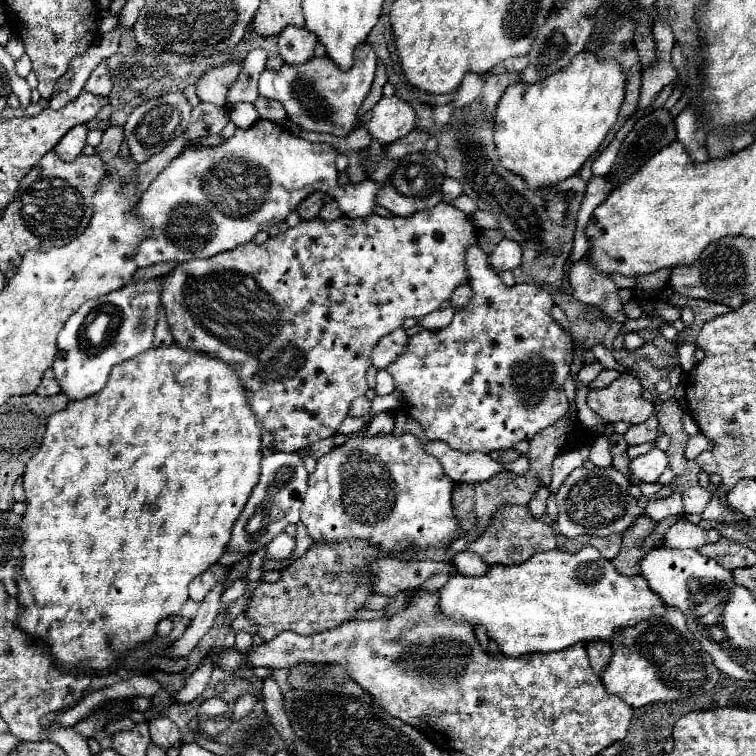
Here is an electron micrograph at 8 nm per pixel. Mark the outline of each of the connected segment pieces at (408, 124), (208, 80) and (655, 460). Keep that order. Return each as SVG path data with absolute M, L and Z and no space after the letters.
M397 96L381 98L363 116L363 126L381 146L389 146L415 128L415 112Z
M233 60L203 72L203 76L195 84L199 100L215 104L215 106L227 106L227 90L237 80L241 66L243 66L243 60Z
M653 448L651 452L631 460L633 478L639 482L657 482L667 466L667 454L659 448Z

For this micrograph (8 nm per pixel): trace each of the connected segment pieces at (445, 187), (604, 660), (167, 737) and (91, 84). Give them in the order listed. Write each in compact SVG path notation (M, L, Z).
M445 178L441 184L441 194L443 194L445 202L453 202L461 194L461 184L453 178Z
M591 642L587 644L587 652L589 652L589 660L591 660L591 668L601 676L601 672L607 668L609 660L611 660L611 646L603 644L603 642Z
M159 716L159 718L153 718L149 722L149 732L151 732L151 740L163 748L163 750L169 750L173 746L181 746L183 740L181 740L181 732L177 728L177 724L173 720L169 720L167 716Z
M103 60L103 62L91 72L91 78L87 80L85 90L89 90L91 94L109 96L111 88L113 88L113 82L111 82L111 76L109 76L109 70L107 70L107 62Z

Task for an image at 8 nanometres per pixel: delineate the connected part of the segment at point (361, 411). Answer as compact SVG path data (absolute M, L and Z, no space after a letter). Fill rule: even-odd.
M363 396L363 398L355 400L355 402L351 402L349 416L353 416L353 418L361 418L361 416L369 414L369 410L371 410L371 400L369 400L367 396Z

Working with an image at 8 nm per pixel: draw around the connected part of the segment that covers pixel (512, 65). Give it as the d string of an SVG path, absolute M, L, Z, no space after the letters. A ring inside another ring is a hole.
M527 56L515 58L515 60L505 60L503 64L499 64L499 68L495 68L495 72L521 72L523 68L527 68L527 64L529 64Z

